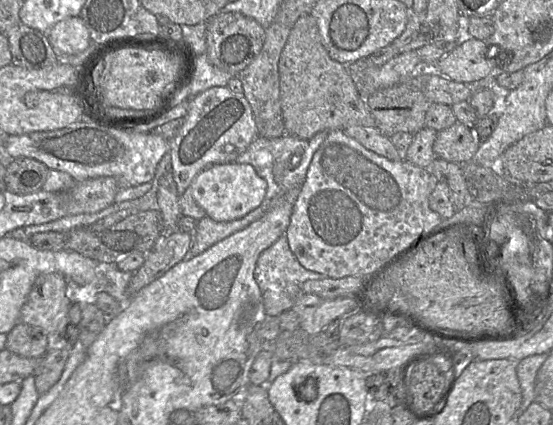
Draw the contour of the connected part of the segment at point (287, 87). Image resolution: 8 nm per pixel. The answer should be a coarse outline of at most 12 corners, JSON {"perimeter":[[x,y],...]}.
{"perimeter":[[315,18],[279,63],[286,134],[377,124]]}

